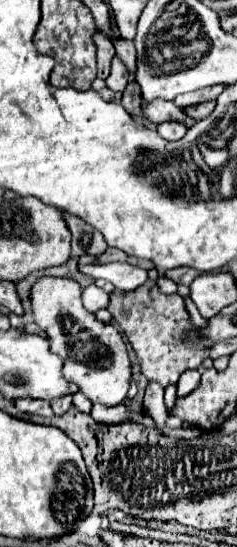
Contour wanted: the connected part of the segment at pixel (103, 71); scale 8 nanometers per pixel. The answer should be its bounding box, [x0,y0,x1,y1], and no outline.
[95,32,115,78]

